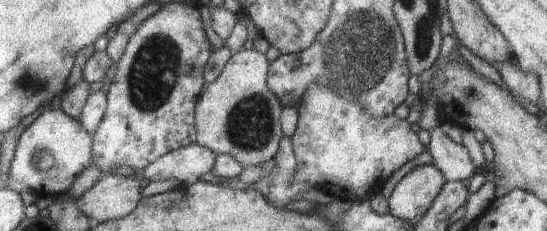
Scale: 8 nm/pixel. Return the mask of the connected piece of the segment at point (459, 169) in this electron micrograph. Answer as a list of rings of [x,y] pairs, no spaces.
[[[441,125],[436,126],[426,136],[429,144],[427,150],[433,158],[433,164],[444,173],[445,180],[469,182],[476,166],[469,158],[467,149],[449,138]]]

